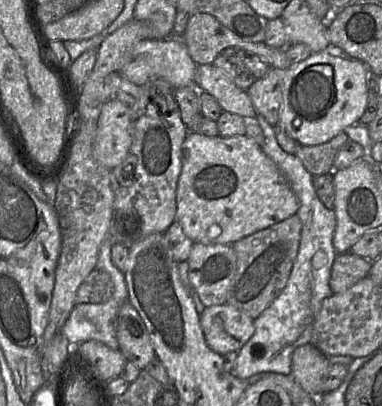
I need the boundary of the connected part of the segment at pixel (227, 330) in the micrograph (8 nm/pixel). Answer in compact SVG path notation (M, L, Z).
M228 303L205 307L200 324L207 345L220 355L238 352L255 331L254 319Z

